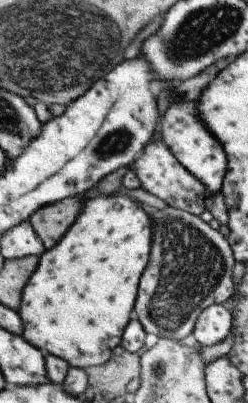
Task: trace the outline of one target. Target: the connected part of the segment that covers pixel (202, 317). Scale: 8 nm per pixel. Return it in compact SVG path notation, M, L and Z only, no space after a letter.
M221 304L209 305L198 315L190 335L201 346L213 346L230 333L232 320L231 313Z

